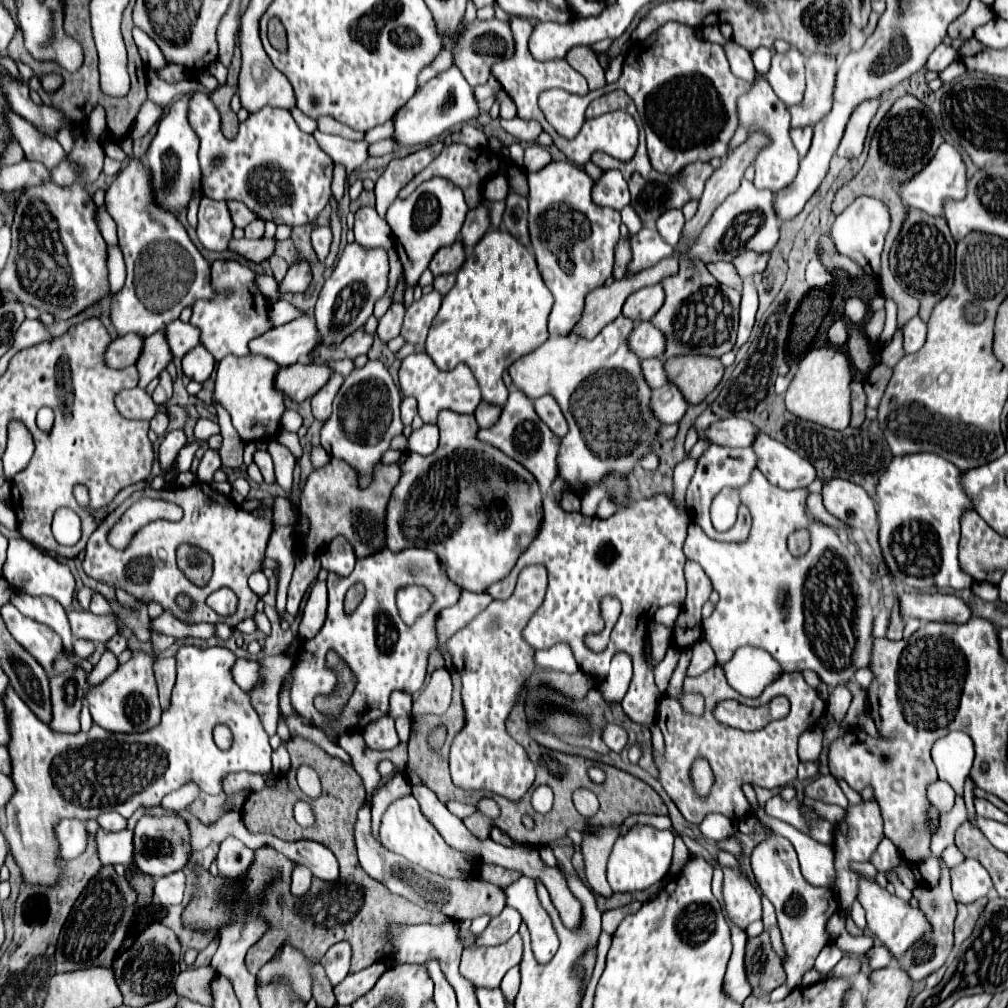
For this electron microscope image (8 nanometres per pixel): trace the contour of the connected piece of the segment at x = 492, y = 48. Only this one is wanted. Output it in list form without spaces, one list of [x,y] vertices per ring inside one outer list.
[[[490,19],[490,21],[472,21],[460,35],[458,41],[454,45],[454,63],[460,67],[460,71],[464,73],[466,81],[476,87],[487,83],[490,77],[490,67],[496,61],[504,61],[510,59],[514,55],[516,43],[512,37],[512,29],[508,21],[500,21],[500,19]]]

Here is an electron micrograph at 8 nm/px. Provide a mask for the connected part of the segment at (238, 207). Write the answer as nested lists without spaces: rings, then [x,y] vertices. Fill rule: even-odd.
[[[228,201],[228,209],[230,209],[232,221],[234,221],[236,227],[244,229],[252,221],[256,221],[256,215],[248,207],[244,207],[244,203],[240,203],[240,201]]]

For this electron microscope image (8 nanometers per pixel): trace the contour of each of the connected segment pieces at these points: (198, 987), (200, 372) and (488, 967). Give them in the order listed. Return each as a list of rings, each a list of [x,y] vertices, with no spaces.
[[[200,967],[200,969],[186,969],[176,979],[176,993],[180,997],[186,997],[190,1001],[198,1001],[204,1005],[210,1005],[210,995],[206,987],[216,977],[216,971],[212,967]]]
[[[200,345],[200,347],[192,349],[192,353],[188,353],[182,359],[182,371],[184,371],[184,375],[188,379],[204,383],[212,375],[212,371],[214,371],[214,359],[206,351],[206,347]]]
[[[514,935],[510,941],[496,947],[468,947],[462,951],[460,973],[476,987],[498,987],[502,975],[520,963],[522,939]]]

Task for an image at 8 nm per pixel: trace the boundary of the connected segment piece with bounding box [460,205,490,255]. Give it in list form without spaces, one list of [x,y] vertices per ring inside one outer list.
[[[478,205],[466,215],[466,223],[462,227],[462,243],[466,243],[466,253],[470,255],[472,247],[478,243],[478,239],[490,229],[490,209],[484,205]]]

